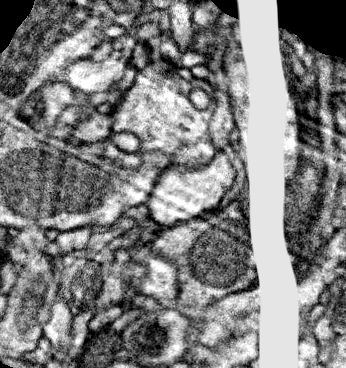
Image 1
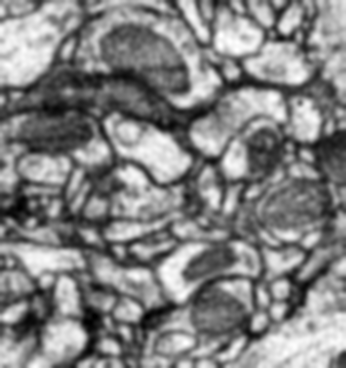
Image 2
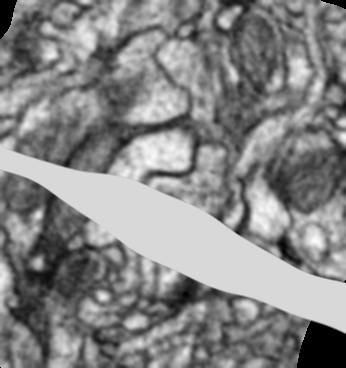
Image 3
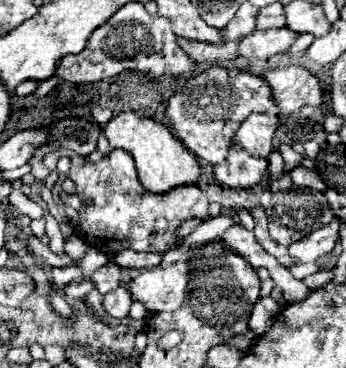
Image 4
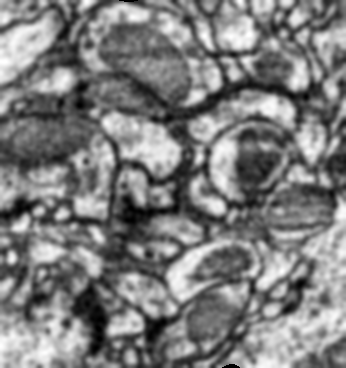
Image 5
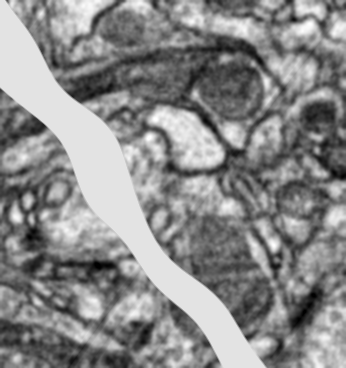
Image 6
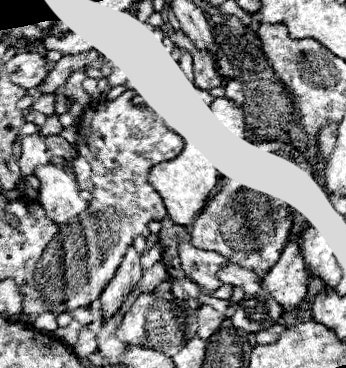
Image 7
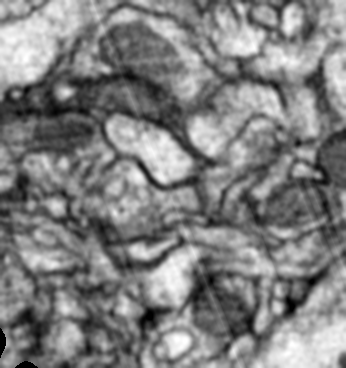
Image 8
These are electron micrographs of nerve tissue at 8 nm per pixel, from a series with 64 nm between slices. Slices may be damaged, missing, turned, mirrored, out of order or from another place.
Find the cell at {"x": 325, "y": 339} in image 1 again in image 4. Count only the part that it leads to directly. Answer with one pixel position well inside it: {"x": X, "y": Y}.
{"x": 244, "y": 23}

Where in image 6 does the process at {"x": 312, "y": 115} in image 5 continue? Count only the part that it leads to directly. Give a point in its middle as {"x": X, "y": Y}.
{"x": 297, "y": 70}

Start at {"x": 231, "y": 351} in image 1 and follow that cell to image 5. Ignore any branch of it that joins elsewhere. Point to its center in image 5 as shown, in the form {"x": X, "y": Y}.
{"x": 237, "y": 34}

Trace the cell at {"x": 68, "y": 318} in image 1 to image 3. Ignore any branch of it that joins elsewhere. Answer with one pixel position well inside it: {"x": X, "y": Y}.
{"x": 299, "y": 68}

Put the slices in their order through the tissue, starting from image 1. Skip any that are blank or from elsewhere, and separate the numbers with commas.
1, 6, 7, 4, 3, 8, 2, 5

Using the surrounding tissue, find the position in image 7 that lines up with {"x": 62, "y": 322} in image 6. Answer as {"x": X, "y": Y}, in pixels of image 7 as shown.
{"x": 11, "y": 121}

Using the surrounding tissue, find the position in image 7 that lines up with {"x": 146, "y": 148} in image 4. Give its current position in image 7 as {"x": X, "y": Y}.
{"x": 189, "y": 168}

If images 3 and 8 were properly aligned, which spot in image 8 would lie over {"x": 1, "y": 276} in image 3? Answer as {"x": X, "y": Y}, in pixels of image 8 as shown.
{"x": 35, "y": 67}

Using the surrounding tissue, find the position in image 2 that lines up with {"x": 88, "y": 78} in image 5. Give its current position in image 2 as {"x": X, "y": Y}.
{"x": 88, "y": 76}

